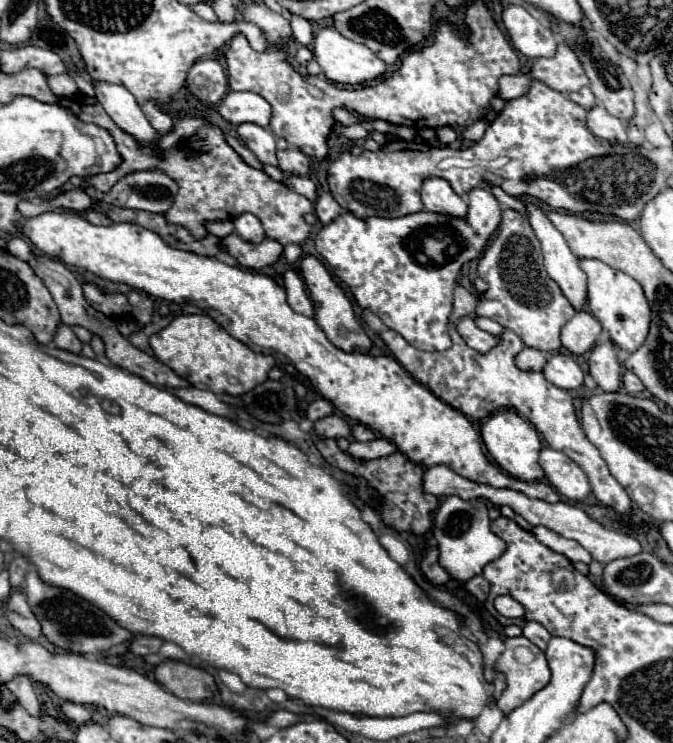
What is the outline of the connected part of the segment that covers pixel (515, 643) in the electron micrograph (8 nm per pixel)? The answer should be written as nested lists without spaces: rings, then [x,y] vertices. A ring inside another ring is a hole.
[[[523,636],[505,638],[505,650],[497,658],[493,670],[497,674],[505,676],[505,688],[503,688],[501,696],[497,698],[497,708],[503,714],[509,714],[515,708],[519,708],[537,690],[541,690],[549,682],[549,678],[551,678],[545,654],[535,644],[531,644],[527,638],[523,638]],[[519,646],[529,648],[533,652],[533,660],[531,662],[523,664],[523,662],[519,662],[515,658],[515,650]]]

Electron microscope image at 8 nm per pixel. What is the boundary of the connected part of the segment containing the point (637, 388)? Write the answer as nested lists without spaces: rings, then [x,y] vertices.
[[[625,372],[623,374],[623,386],[625,386],[625,390],[633,396],[633,394],[637,394],[637,392],[641,392],[641,390],[645,390],[645,386],[641,384],[641,380],[633,374],[633,372]]]

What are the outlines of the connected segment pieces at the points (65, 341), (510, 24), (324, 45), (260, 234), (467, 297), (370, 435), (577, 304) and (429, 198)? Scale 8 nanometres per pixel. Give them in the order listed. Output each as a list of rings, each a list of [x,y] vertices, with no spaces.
[[[61,324],[57,328],[57,334],[53,338],[53,344],[61,350],[67,350],[67,352],[73,352],[73,354],[81,354],[81,340],[73,334],[73,330],[65,324]]]
[[[507,6],[503,10],[503,24],[513,46],[527,58],[553,56],[557,42],[553,32],[535,20],[523,6]]]
[[[321,28],[315,34],[315,40],[313,40],[313,56],[319,62],[319,66],[323,68],[325,78],[331,80],[331,82],[341,82],[341,84],[369,82],[369,80],[379,78],[387,70],[387,64],[381,58],[377,58],[367,46],[357,44],[357,42],[341,36],[335,28]]]
[[[241,214],[241,216],[237,216],[233,220],[233,224],[235,224],[235,232],[243,240],[255,242],[255,244],[259,244],[261,240],[265,240],[265,230],[263,230],[263,224],[261,224],[261,220],[257,216],[253,216],[253,214]]]
[[[457,286],[453,294],[455,294],[453,308],[457,308],[457,322],[463,320],[463,318],[471,318],[471,320],[475,320],[475,318],[477,318],[475,308],[477,308],[479,298],[477,298],[475,294],[471,294],[469,290],[465,290],[463,286]]]
[[[355,424],[355,426],[353,426],[353,438],[359,440],[359,442],[367,442],[367,440],[377,438],[377,434],[375,434],[371,428],[363,426],[363,424]]]
[[[527,204],[527,214],[529,214],[529,224],[533,226],[539,242],[541,242],[541,252],[543,252],[543,258],[545,258],[545,268],[547,268],[547,274],[551,280],[555,280],[563,292],[563,296],[571,302],[573,310],[575,312],[581,312],[583,306],[585,306],[585,300],[587,300],[587,274],[579,268],[579,258],[569,250],[563,234],[549,222],[549,218],[545,216],[545,212],[533,204]]]
[[[443,178],[425,180],[421,198],[423,198],[425,210],[457,216],[457,218],[467,218],[467,202],[461,196],[457,196],[453,188],[449,186],[449,182]]]

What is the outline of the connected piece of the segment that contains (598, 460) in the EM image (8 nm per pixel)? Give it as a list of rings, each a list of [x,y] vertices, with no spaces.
[[[363,310],[361,316],[369,324],[369,328],[375,330],[383,338],[383,342],[389,346],[389,350],[401,362],[401,366],[405,366],[405,370],[409,370],[409,374],[413,374],[413,378],[417,378],[417,382],[421,382],[423,386],[433,390],[433,394],[437,394],[443,402],[447,402],[455,410],[461,410],[465,416],[469,416],[473,420],[483,420],[487,416],[495,414],[499,408],[517,410],[519,416],[527,418],[543,434],[545,442],[551,448],[565,452],[571,460],[575,460],[585,470],[585,474],[589,476],[593,494],[601,504],[615,508],[615,512],[621,516],[631,512],[631,498],[627,496],[623,486],[611,476],[599,450],[583,434],[579,420],[575,418],[573,400],[571,400],[569,392],[547,382],[543,372],[517,368],[515,356],[525,346],[513,330],[505,328],[501,334],[497,334],[497,344],[485,354],[467,346],[459,334],[453,336],[453,346],[449,350],[421,352],[421,350],[413,348],[407,340],[403,340],[395,330],[387,328],[371,310]]]

